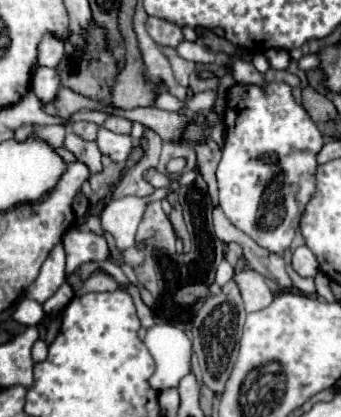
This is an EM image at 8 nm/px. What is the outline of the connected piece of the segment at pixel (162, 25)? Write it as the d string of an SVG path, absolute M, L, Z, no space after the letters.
M150 16L146 20L146 30L152 36L152 40L156 44L160 44L160 46L172 46L172 48L176 48L184 40L182 30L176 24L164 22L162 18L152 18Z

